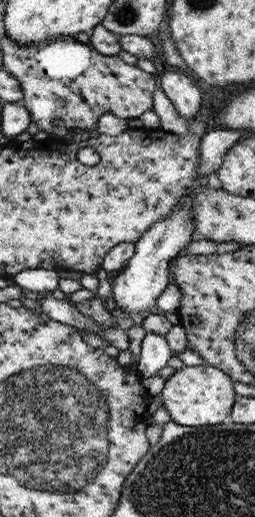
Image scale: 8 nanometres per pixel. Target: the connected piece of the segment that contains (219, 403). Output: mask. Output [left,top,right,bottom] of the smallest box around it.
[160,363,236,428]

